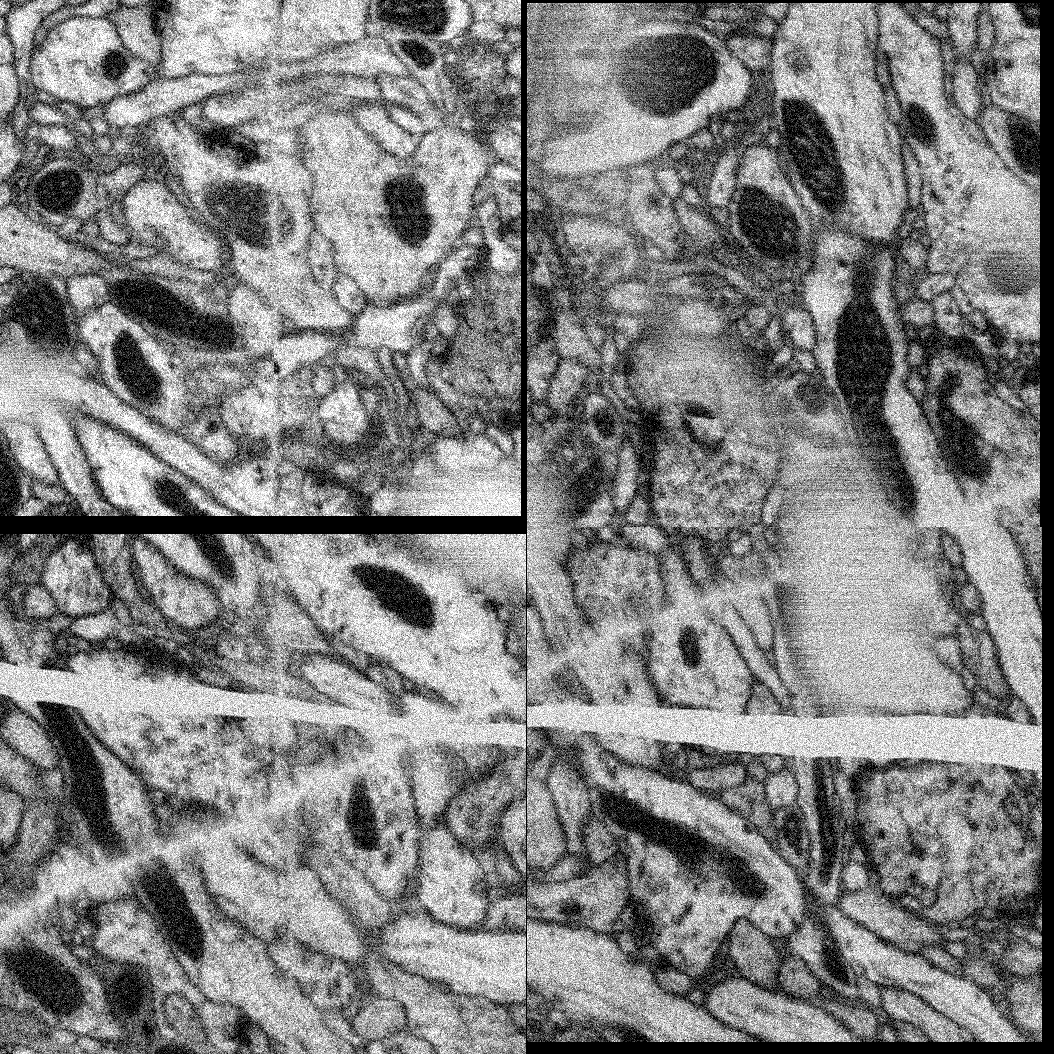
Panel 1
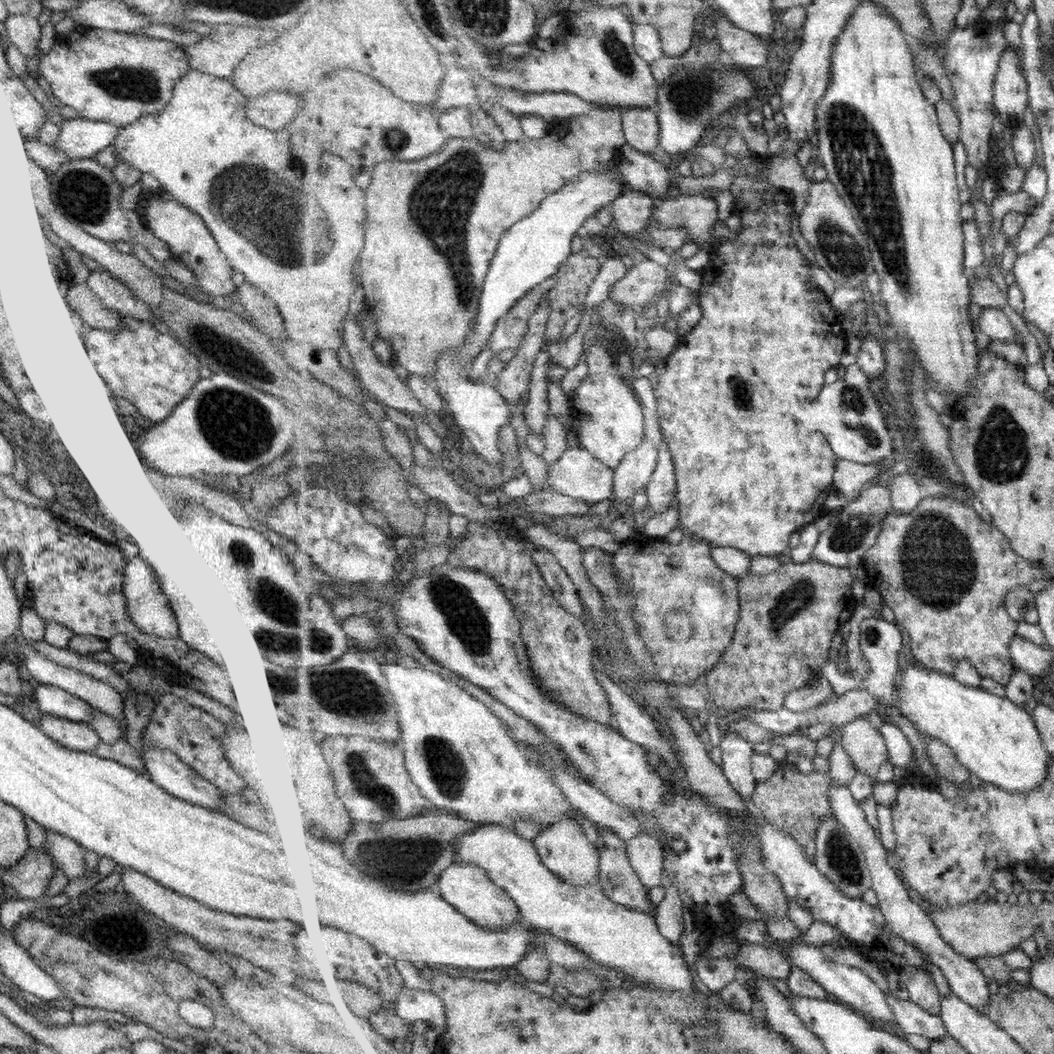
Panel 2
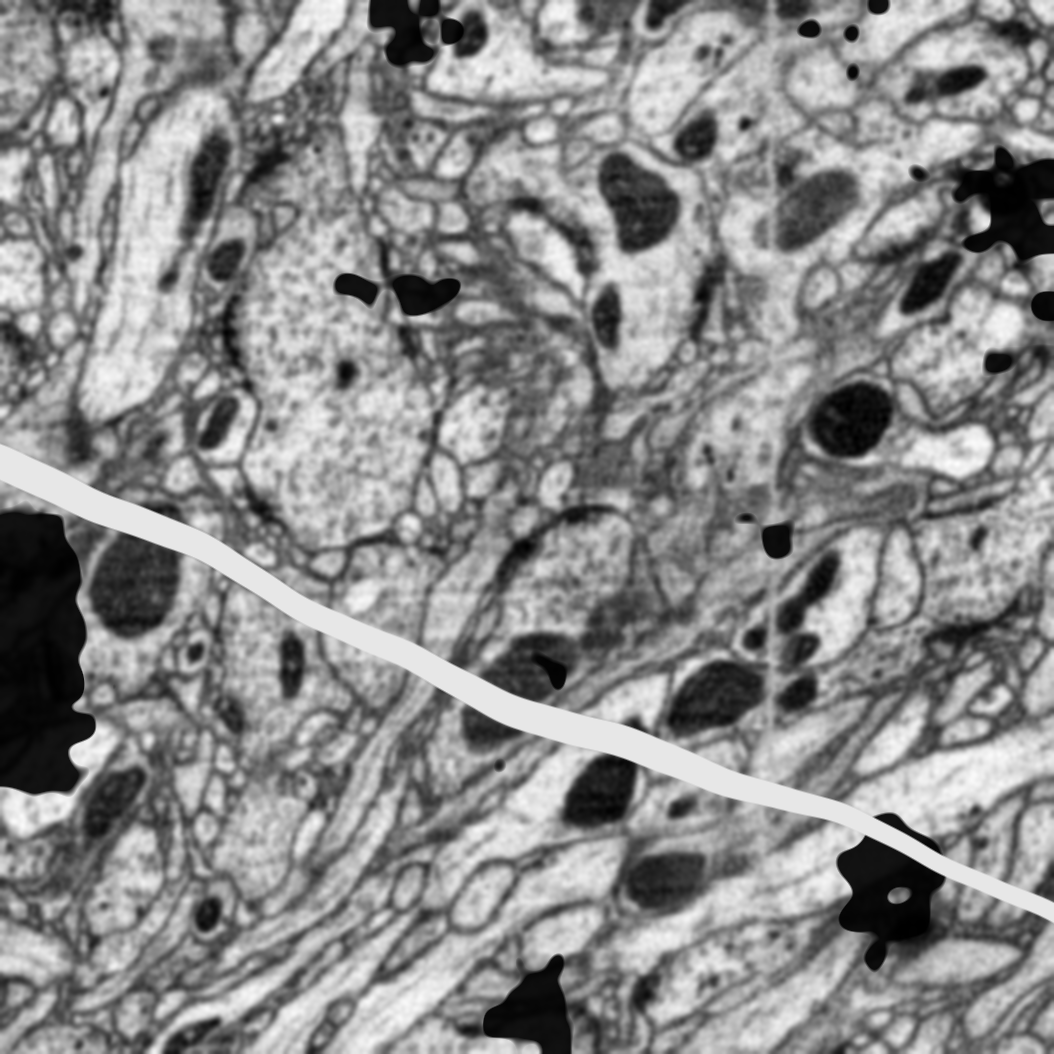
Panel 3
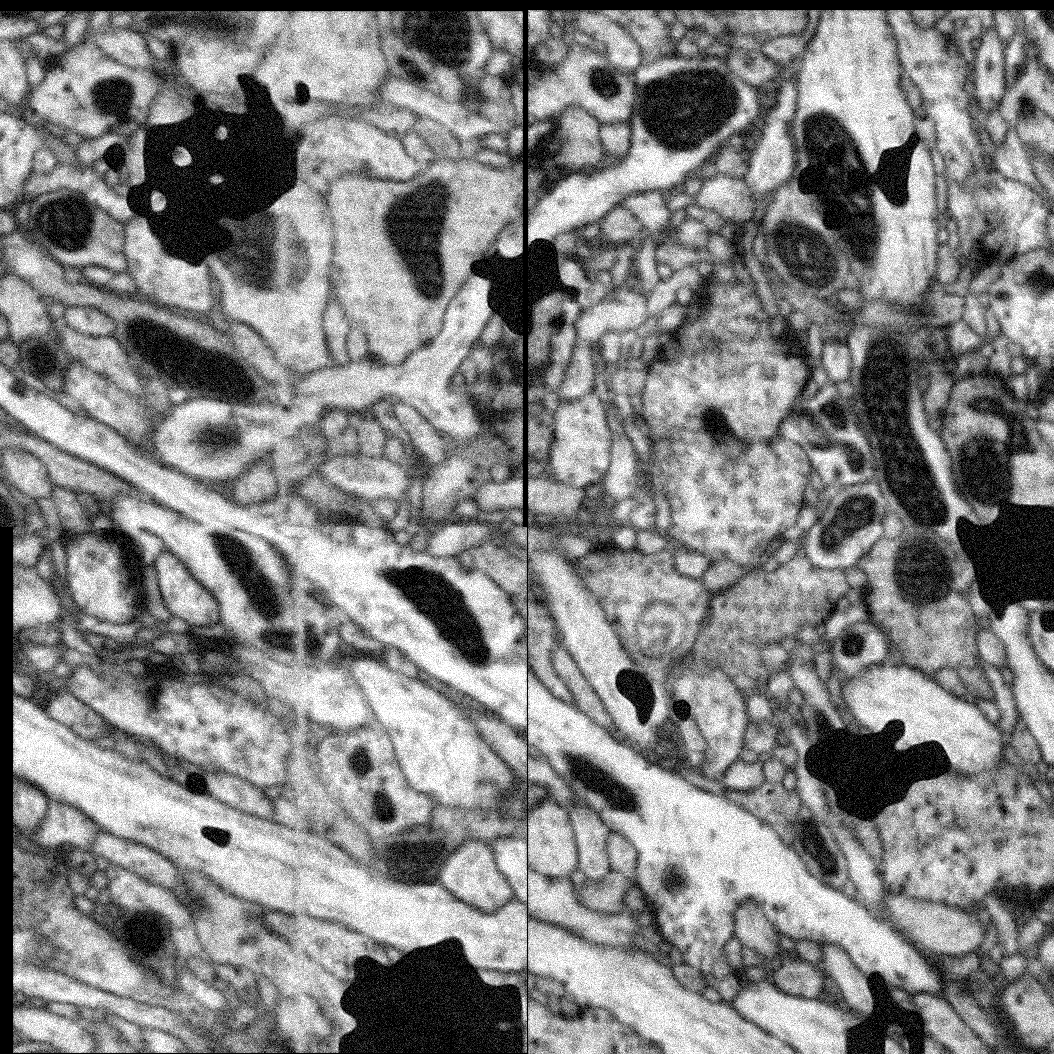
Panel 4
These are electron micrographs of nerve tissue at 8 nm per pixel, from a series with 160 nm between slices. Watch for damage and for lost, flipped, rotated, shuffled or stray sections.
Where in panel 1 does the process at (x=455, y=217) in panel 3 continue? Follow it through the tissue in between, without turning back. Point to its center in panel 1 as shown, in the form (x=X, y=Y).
(x=614, y=188)

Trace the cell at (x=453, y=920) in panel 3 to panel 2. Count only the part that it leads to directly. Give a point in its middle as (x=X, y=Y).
(x=564, y=847)

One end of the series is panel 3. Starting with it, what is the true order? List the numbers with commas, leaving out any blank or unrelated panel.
3, 2, 4, 1

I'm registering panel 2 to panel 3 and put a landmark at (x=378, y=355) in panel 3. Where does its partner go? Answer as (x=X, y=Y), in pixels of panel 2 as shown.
(x=706, y=352)

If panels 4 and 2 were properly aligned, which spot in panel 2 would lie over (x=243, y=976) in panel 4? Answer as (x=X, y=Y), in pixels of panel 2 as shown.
(x=219, y=983)

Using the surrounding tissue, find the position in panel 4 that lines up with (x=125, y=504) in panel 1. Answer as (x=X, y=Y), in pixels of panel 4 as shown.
(x=151, y=529)

